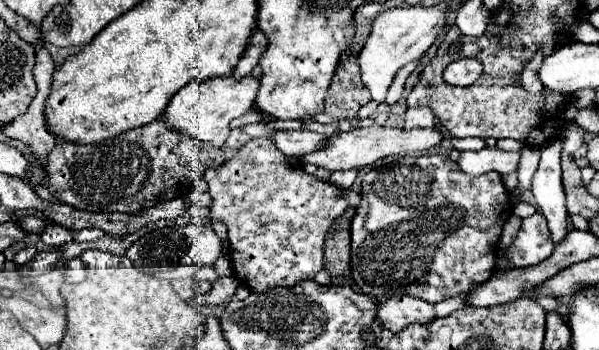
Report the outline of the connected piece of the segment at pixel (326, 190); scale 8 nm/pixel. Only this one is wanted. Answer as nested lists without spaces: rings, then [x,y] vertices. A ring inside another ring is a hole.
[[[251,139],[247,141],[245,145],[239,147],[239,151],[223,165],[217,165],[217,167],[209,167],[207,169],[207,183],[209,183],[209,193],[211,193],[211,213],[209,217],[213,219],[219,219],[221,223],[225,223],[227,231],[229,231],[229,243],[231,243],[231,265],[233,265],[233,271],[237,273],[237,277],[241,281],[247,283],[247,287],[255,293],[265,293],[265,291],[273,291],[273,289],[281,289],[281,287],[293,287],[301,281],[307,281],[311,279],[315,273],[319,273],[323,269],[323,263],[325,263],[325,253],[323,253],[323,245],[325,245],[325,237],[331,229],[331,225],[335,223],[337,217],[341,217],[349,207],[357,207],[361,203],[361,193],[353,191],[353,189],[339,189],[337,185],[329,183],[329,181],[321,181],[317,179],[315,175],[309,175],[305,173],[301,167],[297,165],[291,165],[291,163],[285,163],[283,159],[283,153],[277,153],[277,149],[273,149],[273,145],[269,145],[269,139]]]

